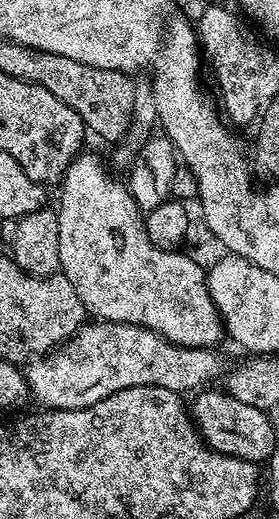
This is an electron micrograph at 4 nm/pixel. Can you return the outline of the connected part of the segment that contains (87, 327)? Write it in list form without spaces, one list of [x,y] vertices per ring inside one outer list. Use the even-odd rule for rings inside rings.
[[[88,320],[67,342],[27,363],[23,376],[31,397],[36,397],[44,405],[41,407],[48,410],[77,410],[98,404],[98,400],[114,392],[122,392],[135,386],[157,386],[177,392],[199,391],[205,383],[215,383],[212,381],[216,377],[217,381],[225,373],[226,365],[224,366],[223,360],[216,353],[215,349],[203,346],[176,346],[173,342],[167,342],[161,334],[134,324]]]

